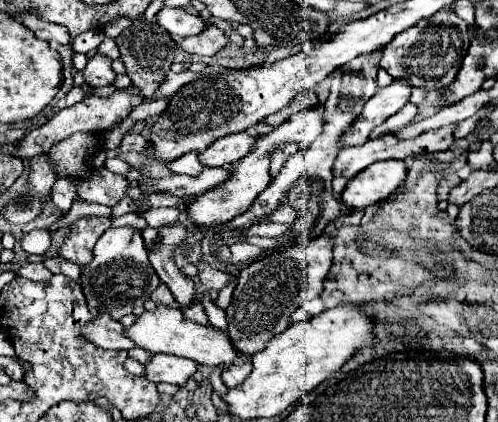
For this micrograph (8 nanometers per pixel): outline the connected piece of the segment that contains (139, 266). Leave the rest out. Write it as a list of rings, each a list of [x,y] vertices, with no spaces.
[[[117,227],[107,229],[99,237],[93,249],[93,261],[83,267],[79,283],[93,315],[107,313],[111,319],[119,321],[123,315],[133,313],[135,307],[145,305],[145,301],[151,297],[151,291],[155,291],[161,281],[147,259],[141,231],[133,227]]]

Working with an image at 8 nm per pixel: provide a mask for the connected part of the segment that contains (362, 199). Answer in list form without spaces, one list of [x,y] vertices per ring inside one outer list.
[[[401,159],[377,161],[365,167],[341,193],[341,199],[351,209],[365,209],[385,201],[407,179],[407,167]]]

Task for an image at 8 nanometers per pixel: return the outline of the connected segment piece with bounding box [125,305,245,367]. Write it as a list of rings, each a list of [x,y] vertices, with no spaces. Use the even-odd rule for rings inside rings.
[[[161,305],[155,311],[145,311],[143,315],[139,315],[139,319],[125,331],[125,335],[129,339],[133,339],[139,347],[153,351],[153,353],[169,353],[169,355],[179,355],[179,357],[187,357],[199,365],[207,365],[207,367],[229,367],[235,363],[241,363],[245,357],[233,347],[229,335],[217,327],[207,327],[207,325],[199,325],[193,323],[189,319],[185,319],[181,315],[179,307],[169,307],[169,305]]]

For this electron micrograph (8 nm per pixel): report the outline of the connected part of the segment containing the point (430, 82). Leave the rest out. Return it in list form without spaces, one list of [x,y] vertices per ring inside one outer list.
[[[437,11],[433,17],[421,19],[417,25],[409,27],[405,33],[393,37],[389,45],[383,47],[383,57],[379,65],[393,77],[405,77],[417,87],[437,87],[437,79],[445,79],[449,85],[459,69],[461,61],[469,49],[469,27],[453,11]]]

